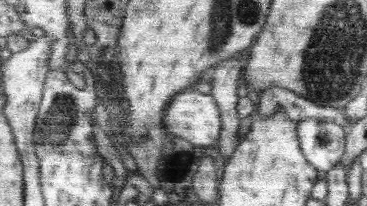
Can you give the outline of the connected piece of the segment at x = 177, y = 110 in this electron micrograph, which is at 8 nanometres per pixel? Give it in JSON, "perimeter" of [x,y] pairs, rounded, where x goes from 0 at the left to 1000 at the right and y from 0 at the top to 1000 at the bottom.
{"perimeter":[[[529,422],[477,466],[450,539],[455,650],[559,714],[589,704],[602,665],[605,549],[591,485]]]}

